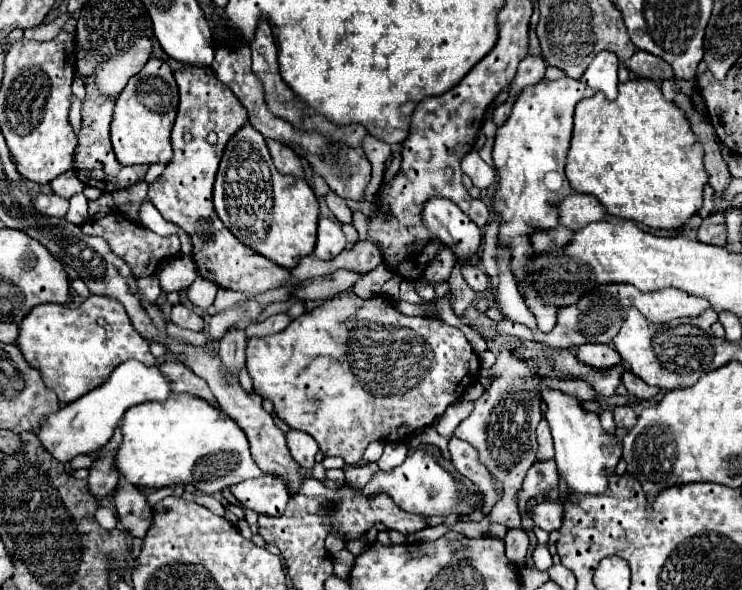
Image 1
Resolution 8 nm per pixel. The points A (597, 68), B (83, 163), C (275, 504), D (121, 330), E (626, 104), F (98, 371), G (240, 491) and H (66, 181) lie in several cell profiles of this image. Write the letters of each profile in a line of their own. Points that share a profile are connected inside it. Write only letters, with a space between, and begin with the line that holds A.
A
B
C G
D F
E
H

